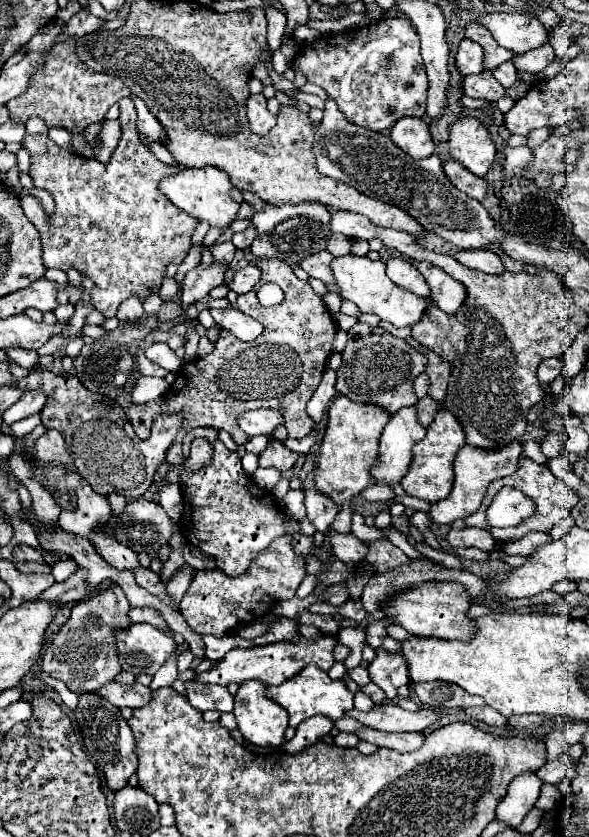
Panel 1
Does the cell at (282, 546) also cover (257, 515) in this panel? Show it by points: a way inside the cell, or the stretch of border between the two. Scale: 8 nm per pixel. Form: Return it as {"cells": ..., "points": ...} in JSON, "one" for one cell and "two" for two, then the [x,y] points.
{"cells":"two","points":[[236,576],[243,574],[258,554],[267,550],[268,546],[278,536],[283,536],[284,534],[293,534],[294,550],[301,557],[305,557]]}

